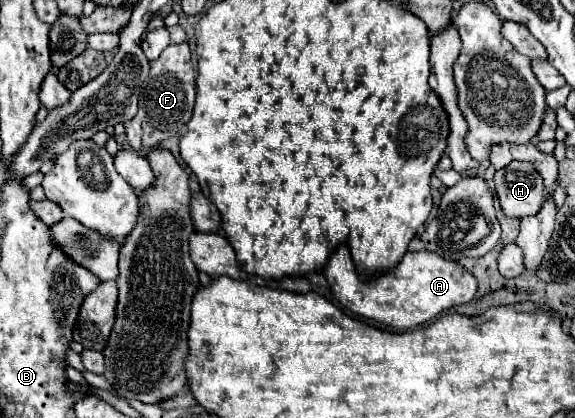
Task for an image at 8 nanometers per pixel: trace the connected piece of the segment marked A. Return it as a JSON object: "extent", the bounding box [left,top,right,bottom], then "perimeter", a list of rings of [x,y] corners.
{"extent":[322,245,478,329],"perimeter":[[[340,245],[330,255],[330,261],[322,273],[328,279],[334,291],[334,297],[344,307],[348,307],[360,317],[366,317],[396,329],[418,327],[422,323],[436,319],[442,311],[470,303],[478,289],[474,275],[468,273],[458,261],[448,261],[430,251],[406,253],[404,259],[392,269],[392,273],[388,271],[388,273],[382,273],[380,277],[374,277],[372,281],[360,281],[348,247]]]}

